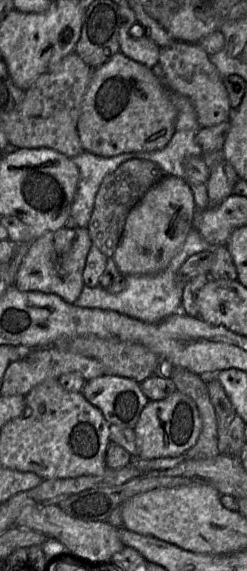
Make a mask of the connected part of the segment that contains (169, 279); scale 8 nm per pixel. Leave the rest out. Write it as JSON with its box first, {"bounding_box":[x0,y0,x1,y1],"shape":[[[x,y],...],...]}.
{"bounding_box":[73,227,211,323],"shape":[[[193,227],[180,249],[179,255],[164,272],[154,275],[126,276],[124,290],[115,294],[99,286],[91,288],[85,285],[73,304],[79,307],[112,310],[147,323],[157,323],[180,311],[183,287],[186,282],[179,280],[179,268],[190,256],[210,247],[211,245],[203,239],[196,227]]]}

